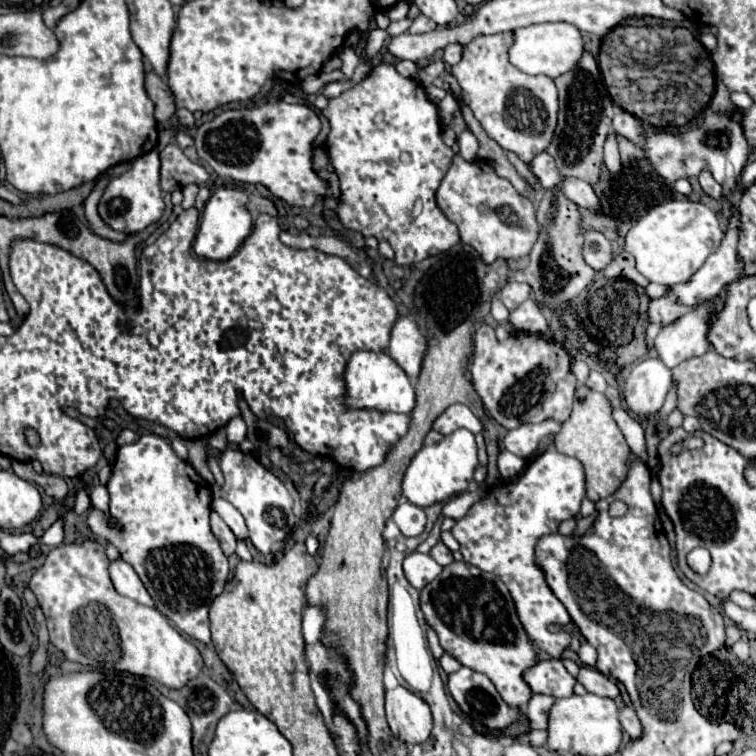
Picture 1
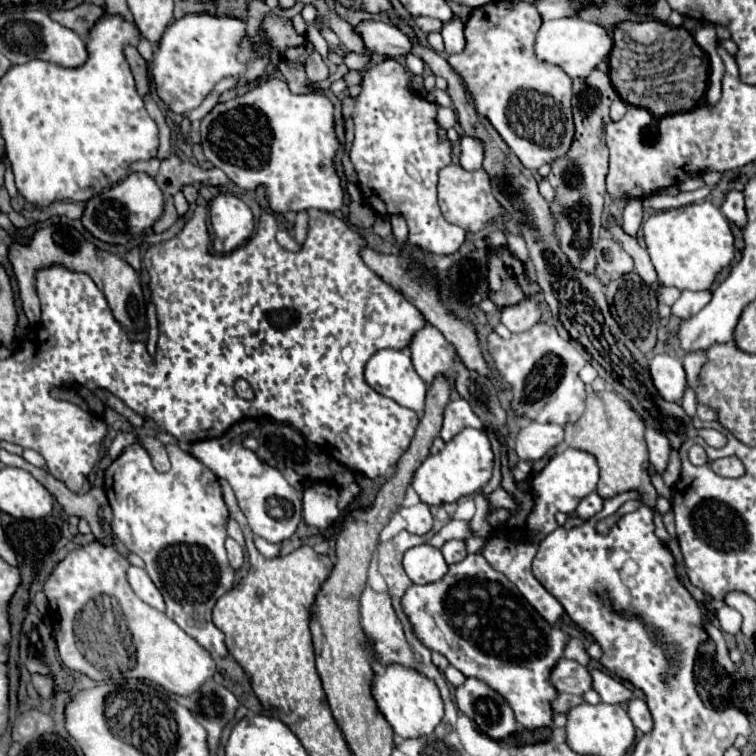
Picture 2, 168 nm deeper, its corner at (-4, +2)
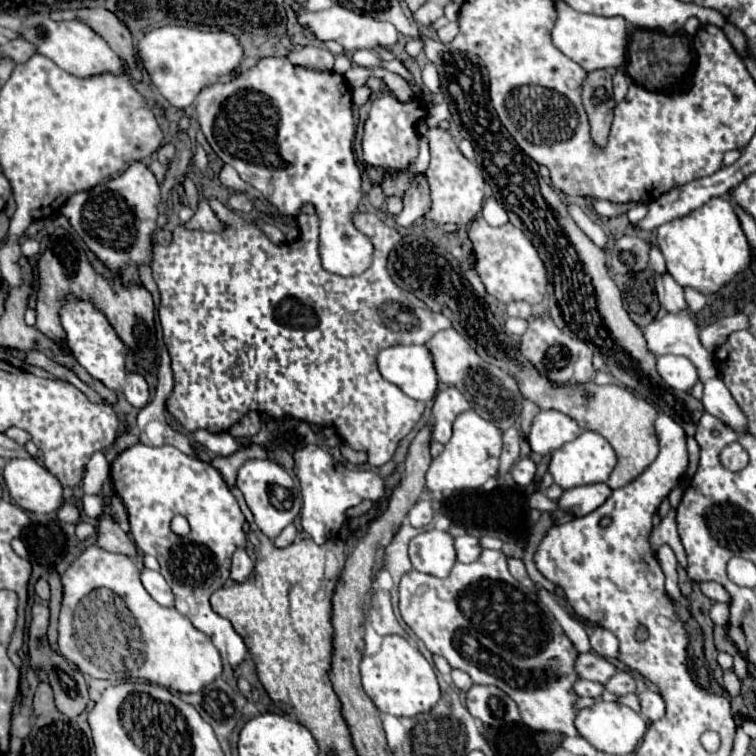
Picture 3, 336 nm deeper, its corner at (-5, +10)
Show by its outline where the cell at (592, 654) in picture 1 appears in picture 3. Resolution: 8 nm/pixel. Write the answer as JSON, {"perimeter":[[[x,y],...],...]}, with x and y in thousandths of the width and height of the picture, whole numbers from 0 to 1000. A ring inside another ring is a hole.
{"perimeter":[[[790,828],[784,841],[782,841],[782,857],[790,865],[795,865],[798,870],[813,870],[816,860],[819,860],[819,849],[816,849],[816,844],[806,833]]]}

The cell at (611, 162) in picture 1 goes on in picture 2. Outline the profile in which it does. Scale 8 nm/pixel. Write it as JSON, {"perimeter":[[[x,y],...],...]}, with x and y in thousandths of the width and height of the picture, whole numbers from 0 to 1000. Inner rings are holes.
{"perimeter":[[[833,262],[825,270],[825,288],[823,288],[823,302],[831,312],[841,315],[844,302],[849,296],[849,267],[844,262]]]}

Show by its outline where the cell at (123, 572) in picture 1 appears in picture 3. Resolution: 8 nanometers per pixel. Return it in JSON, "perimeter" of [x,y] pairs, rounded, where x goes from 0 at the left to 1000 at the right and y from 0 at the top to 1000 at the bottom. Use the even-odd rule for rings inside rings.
{"perimeter":[[[197,751],[187,754],[187,772],[192,775],[192,780],[200,786],[205,796],[210,796],[213,802],[229,802],[229,786],[224,780],[224,772],[210,757]]]}

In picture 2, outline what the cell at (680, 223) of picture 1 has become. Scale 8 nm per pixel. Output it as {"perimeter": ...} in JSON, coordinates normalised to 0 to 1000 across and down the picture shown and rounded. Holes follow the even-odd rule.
{"perimeter":[[[939,267],[913,270],[894,278],[868,280],[852,294],[854,331],[878,378],[894,378],[899,384],[939,384],[955,354],[971,344],[971,312],[963,291],[952,275]]]}

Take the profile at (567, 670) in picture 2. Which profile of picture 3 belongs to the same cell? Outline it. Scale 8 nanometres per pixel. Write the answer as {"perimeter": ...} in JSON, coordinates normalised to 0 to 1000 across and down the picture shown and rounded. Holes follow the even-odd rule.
{"perimeter":[[[776,862],[776,865],[766,865],[763,868],[763,873],[761,873],[761,889],[771,899],[800,905],[816,889],[816,881],[808,878],[806,873],[800,873],[798,868]]]}

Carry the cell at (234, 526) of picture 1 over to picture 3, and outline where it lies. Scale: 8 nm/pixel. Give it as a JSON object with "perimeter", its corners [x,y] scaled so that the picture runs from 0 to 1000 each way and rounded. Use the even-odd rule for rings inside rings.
{"perimeter":[[[382,693],[364,714],[361,714],[361,720],[366,722],[366,725],[377,725],[377,722],[382,722],[388,714],[390,714],[390,706],[393,706],[393,701],[390,701],[390,696],[388,693]]]}

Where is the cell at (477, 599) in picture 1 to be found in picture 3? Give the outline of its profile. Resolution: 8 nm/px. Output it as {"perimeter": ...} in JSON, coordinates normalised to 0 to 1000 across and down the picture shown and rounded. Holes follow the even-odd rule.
{"perimeter":[[[639,728],[623,746],[602,743],[589,767],[552,754],[538,757],[528,770],[528,810],[536,825],[554,841],[554,847],[560,847],[565,860],[591,870],[597,884],[615,886],[628,905],[652,905],[673,918],[673,923],[687,934],[689,950],[700,963],[763,974],[758,960],[758,931],[763,926],[758,902],[766,899],[758,886],[763,860],[713,788],[676,762],[671,754],[671,735],[665,730]]]}

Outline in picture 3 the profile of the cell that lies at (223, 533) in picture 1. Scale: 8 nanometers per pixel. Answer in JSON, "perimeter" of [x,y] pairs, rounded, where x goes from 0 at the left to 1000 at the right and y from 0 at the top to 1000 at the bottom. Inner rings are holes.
{"perimeter":[[[313,725],[308,733],[308,746],[306,746],[306,767],[308,770],[321,770],[335,754],[335,743],[327,735],[321,725]]]}

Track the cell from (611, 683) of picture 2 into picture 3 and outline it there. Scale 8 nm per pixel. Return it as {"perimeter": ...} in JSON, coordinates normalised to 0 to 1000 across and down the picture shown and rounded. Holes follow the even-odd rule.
{"perimeter":[[[816,889],[813,894],[808,894],[800,905],[800,913],[811,915],[813,921],[821,921],[821,918],[832,918],[832,915],[840,915],[840,899],[832,889]]]}

